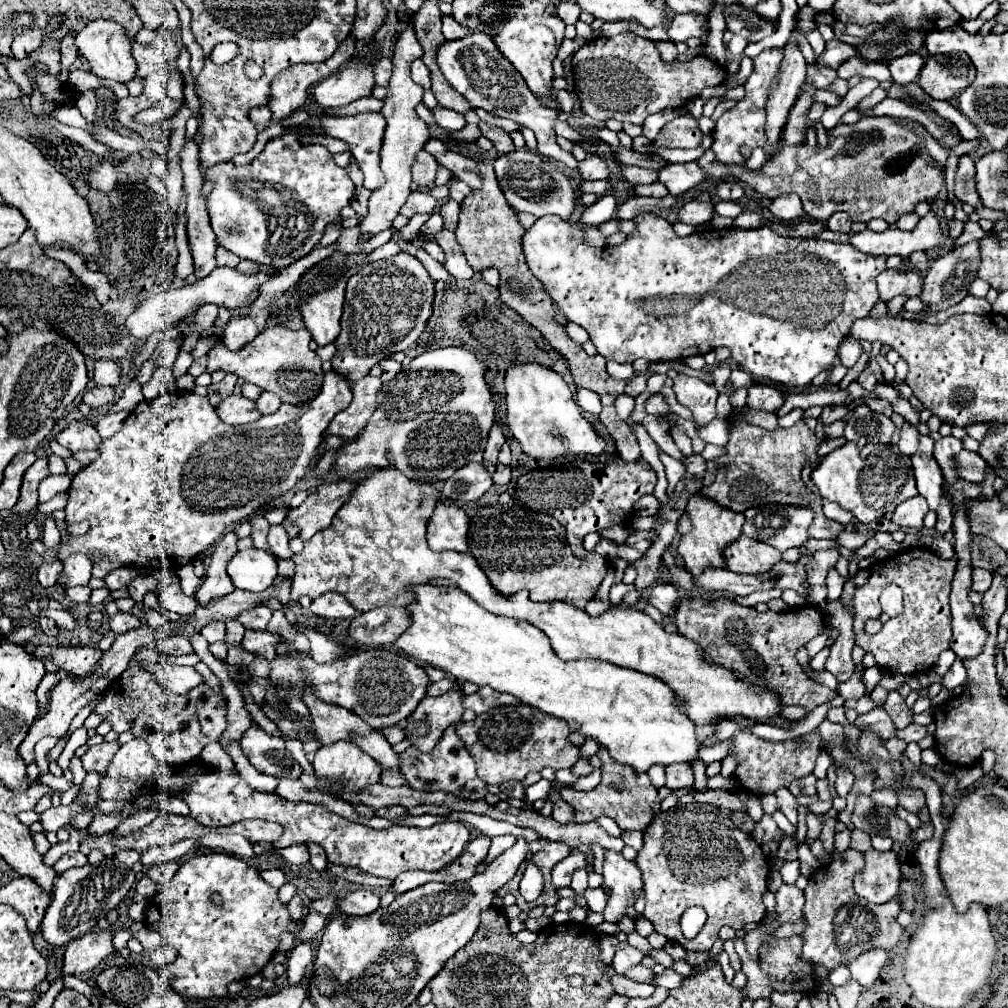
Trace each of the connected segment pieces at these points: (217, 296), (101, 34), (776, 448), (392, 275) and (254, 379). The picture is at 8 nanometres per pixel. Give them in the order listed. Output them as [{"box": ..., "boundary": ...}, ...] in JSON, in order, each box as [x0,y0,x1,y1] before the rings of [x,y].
[{"box":[126,266,280,340],"boundary":[[[218,266],[218,268],[212,270],[212,274],[208,274],[208,278],[200,278],[194,284],[182,286],[182,288],[176,288],[176,290],[168,290],[168,292],[160,292],[160,294],[154,294],[154,296],[146,298],[138,306],[138,310],[134,314],[130,314],[130,318],[126,320],[126,326],[128,326],[130,334],[134,334],[140,340],[146,340],[156,332],[162,332],[166,328],[174,328],[176,322],[180,322],[180,318],[184,318],[184,314],[192,314],[192,310],[196,310],[202,304],[210,304],[210,302],[212,304],[224,304],[226,308],[234,310],[234,308],[242,306],[248,298],[258,294],[260,286],[264,282],[268,282],[272,276],[276,276],[278,272],[280,270],[276,270],[272,266],[262,268],[256,274],[244,274],[236,268]]]},{"box":[76,22,136,84],"boundary":[[[90,22],[76,36],[76,46],[90,60],[92,72],[96,76],[122,84],[136,76],[136,62],[130,54],[130,40],[116,22]]]},{"box":[700,418,844,540],"boundary":[[[732,418],[730,420],[730,442],[726,446],[728,454],[720,458],[718,462],[718,474],[714,484],[704,486],[700,490],[700,496],[708,500],[716,500],[720,506],[734,510],[734,512],[744,512],[752,506],[764,506],[764,504],[792,504],[792,506],[808,506],[814,510],[816,518],[810,528],[810,536],[818,540],[836,540],[842,532],[844,526],[836,520],[830,520],[822,512],[822,504],[816,494],[812,494],[800,476],[802,466],[806,460],[812,460],[818,464],[818,438],[814,432],[806,426],[804,420],[796,422],[790,428],[776,428],[776,430],[764,430],[760,426],[746,424],[744,420]]]},{"box":[332,252,434,384],"boundary":[[[406,252],[370,262],[352,274],[346,286],[342,332],[334,340],[336,354],[332,358],[332,370],[352,384],[384,358],[406,350],[422,334],[432,314],[432,298],[434,280],[428,276],[426,268]]]},{"box":[206,326,322,404],"boundary":[[[266,326],[248,346],[242,350],[228,350],[222,338],[216,338],[208,350],[208,368],[206,372],[224,370],[240,376],[246,382],[270,390],[288,404],[304,404],[312,400],[322,388],[322,360],[308,348],[310,334],[308,330],[288,330],[284,326]]]}]

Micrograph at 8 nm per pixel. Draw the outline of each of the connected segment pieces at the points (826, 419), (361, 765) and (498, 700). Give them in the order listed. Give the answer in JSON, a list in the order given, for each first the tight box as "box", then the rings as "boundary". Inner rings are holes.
[{"box":[820,406,848,426],"boundary":[[[824,406],[822,414],[820,414],[820,422],[824,426],[830,426],[832,422],[844,418],[848,414],[848,406]]]},{"box":[312,740,382,788],"boundary":[[[344,740],[332,742],[332,746],[322,746],[316,752],[312,764],[316,778],[326,786],[354,782],[358,788],[364,788],[368,784],[376,784],[382,774],[382,768],[376,760],[368,758],[366,752]]]},{"box":[464,686,518,714],"boundary":[[[484,686],[472,696],[464,696],[464,708],[474,710],[476,714],[484,714],[496,706],[516,706],[518,700],[512,698],[512,694],[498,694],[496,690]]]}]

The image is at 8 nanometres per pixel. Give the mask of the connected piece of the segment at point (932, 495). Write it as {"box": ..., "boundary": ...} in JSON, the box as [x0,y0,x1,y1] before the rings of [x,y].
{"box":[912,436,944,510],"boundary":[[[920,436],[920,448],[912,456],[912,468],[918,484],[918,492],[928,500],[930,510],[936,510],[940,498],[944,496],[944,478],[940,466],[934,462],[934,440],[930,436]]]}

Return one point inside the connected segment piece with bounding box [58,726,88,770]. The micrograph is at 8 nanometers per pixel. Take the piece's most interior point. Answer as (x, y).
(79, 737)

